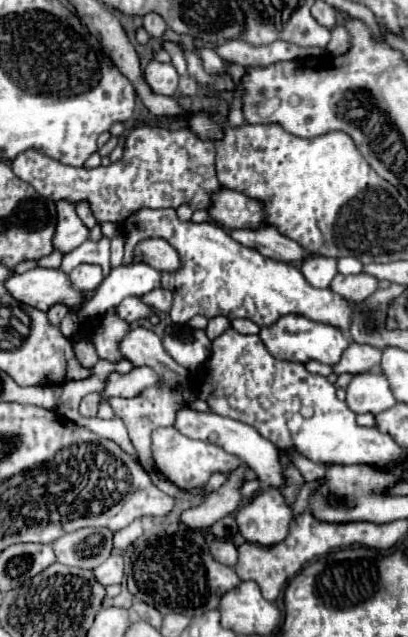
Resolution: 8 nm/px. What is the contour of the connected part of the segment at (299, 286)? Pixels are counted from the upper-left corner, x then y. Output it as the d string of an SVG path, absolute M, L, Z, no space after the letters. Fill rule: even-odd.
M144 208L128 218L128 232L124 232L124 236L124 264L132 264L134 246L146 238L164 238L176 248L182 267L177 272L163 272L161 278L161 287L174 294L174 304L170 310L174 324L186 324L192 316L202 314L208 320L214 316L248 318L262 328L274 324L286 314L300 314L314 322L340 328L342 332L348 332L350 328L354 314L352 302L344 300L330 288L314 288L296 264L270 260L258 250L242 246L214 222L180 222L174 208Z

